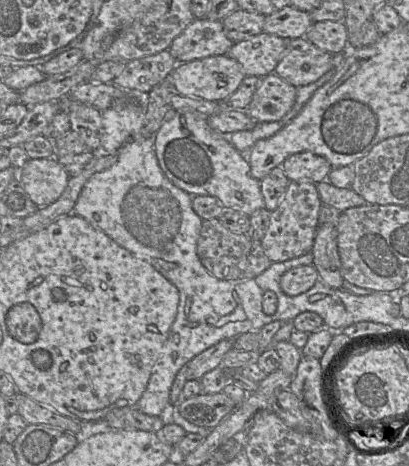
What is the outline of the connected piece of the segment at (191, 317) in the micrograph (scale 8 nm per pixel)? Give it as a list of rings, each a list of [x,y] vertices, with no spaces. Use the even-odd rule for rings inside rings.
[[[124,90],[126,94],[133,97],[133,101],[124,102],[122,104],[118,104],[117,106],[110,107],[105,109],[101,113],[101,140],[99,151],[96,152],[97,154],[115,154],[118,153],[117,161],[108,167],[107,169],[95,173],[84,185],[82,188],[78,200],[74,206],[73,213],[75,215],[81,216],[86,219],[91,225],[95,228],[101,230],[106,235],[108,235],[112,240],[114,240],[118,245],[127,249],[136,257],[148,262],[152,265],[160,274],[162,274],[167,280],[169,280],[172,284],[174,284],[180,295],[178,311],[175,321],[173,322],[167,340],[161,350],[161,354],[154,364],[151,376],[149,378],[148,385],[143,392],[141,398],[135,405],[135,408],[141,411],[144,414],[151,415],[151,416],[162,416],[165,415],[170,411],[172,405],[169,403],[169,395],[172,384],[175,380],[175,377],[178,371],[188,363],[191,359],[195,356],[203,352],[204,350],[208,349],[209,347],[217,344],[221,340],[224,339],[234,339],[238,337],[240,334],[244,334],[250,331],[260,331],[265,325],[267,321],[273,320],[272,315],[267,315],[263,312],[262,309],[262,300],[264,291],[257,285],[255,279],[244,279],[244,280],[221,280],[211,274],[201,263],[198,254],[197,254],[197,241],[199,238],[199,233],[201,230],[201,226],[203,223],[203,219],[201,219],[193,210],[192,208],[192,198],[195,195],[191,195],[186,191],[182,190],[181,188],[174,185],[164,174],[161,167],[159,166],[158,159],[155,153],[153,139],[144,139],[139,136],[140,128],[143,125],[143,121],[145,118],[146,112],[146,104],[147,104],[147,95],[148,93],[141,93],[137,90]]]

